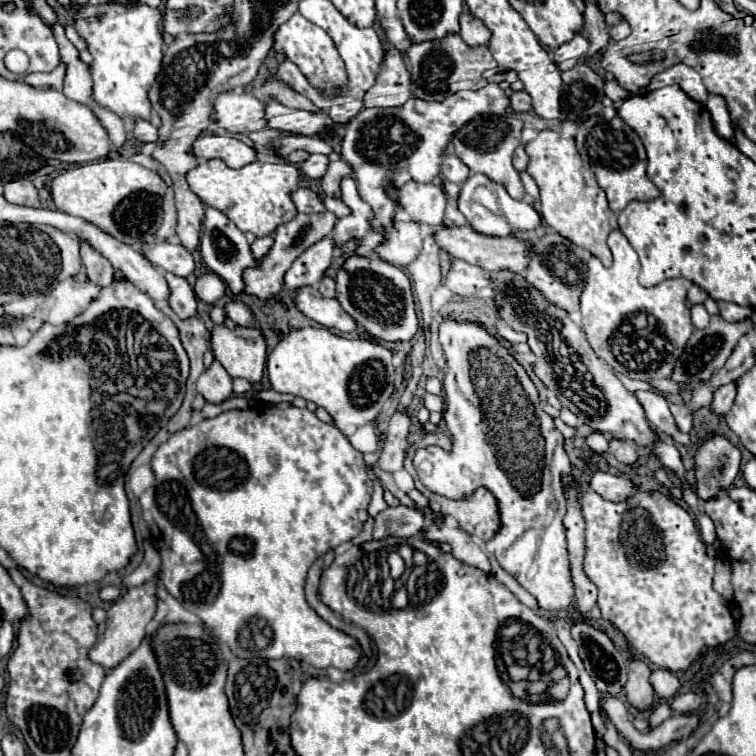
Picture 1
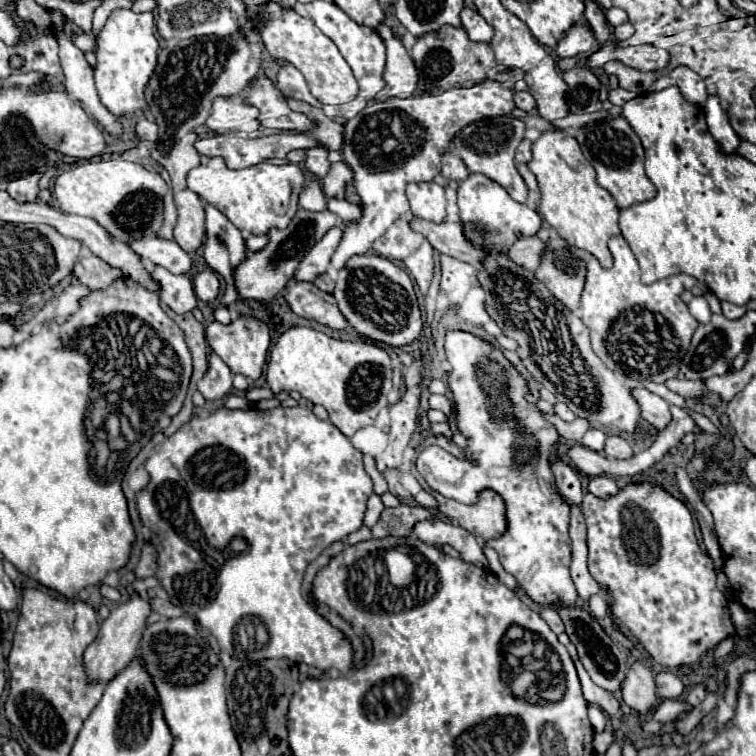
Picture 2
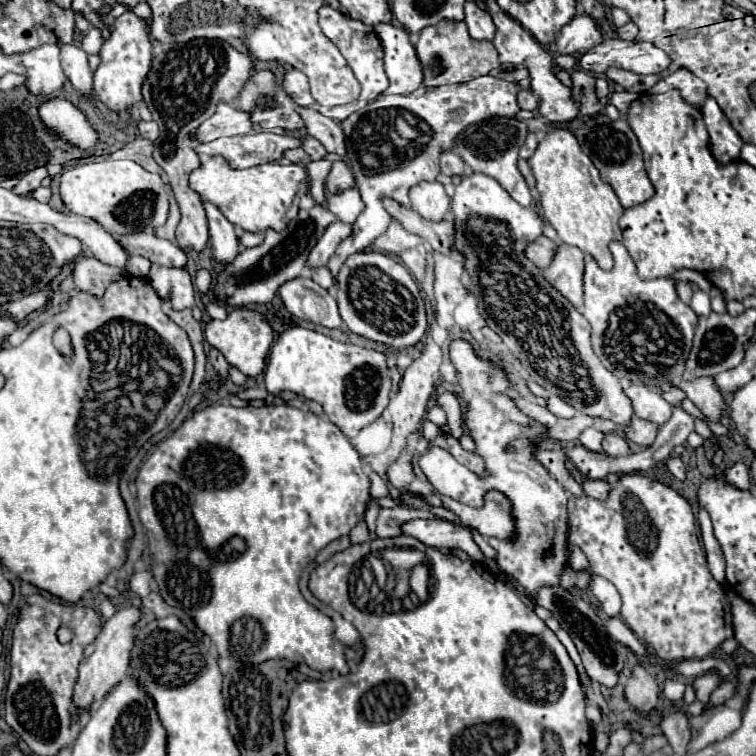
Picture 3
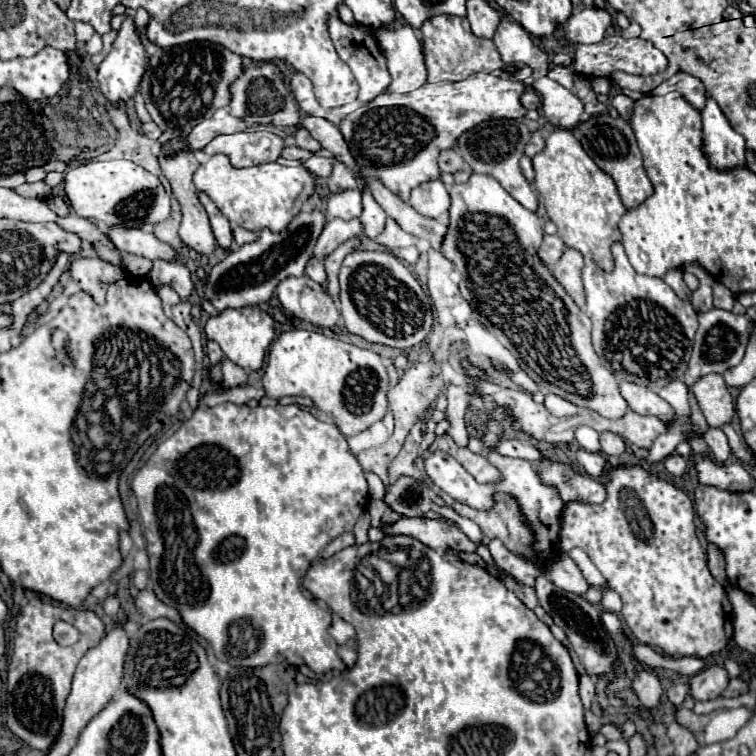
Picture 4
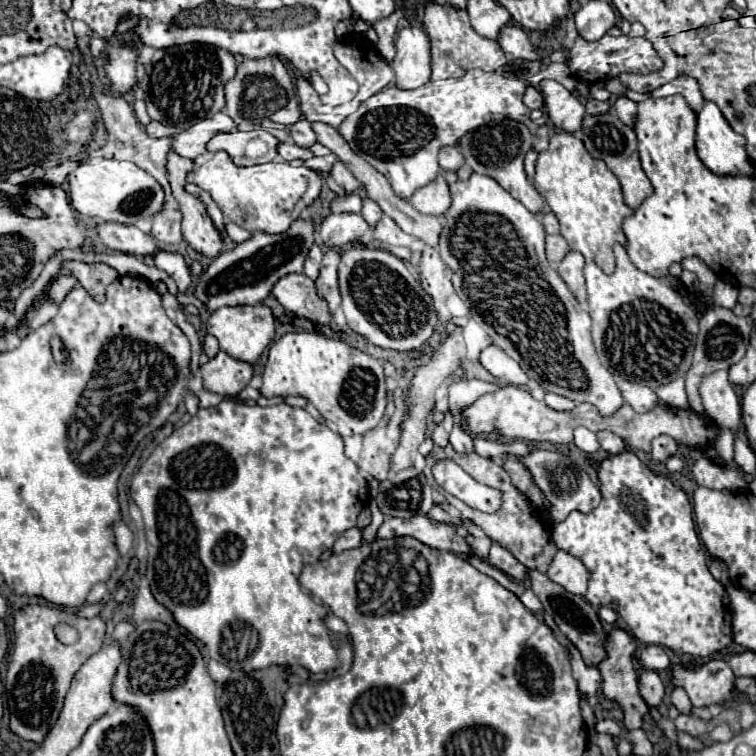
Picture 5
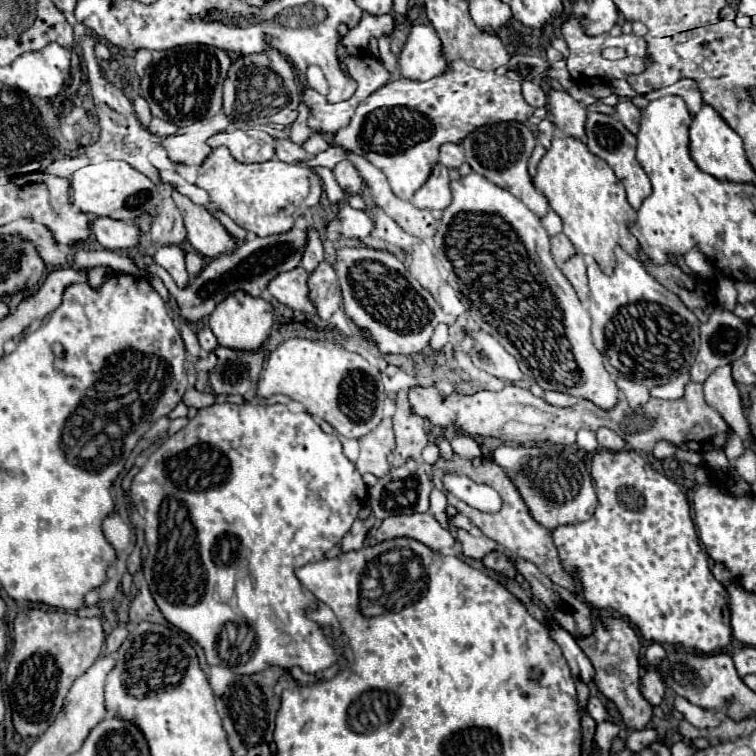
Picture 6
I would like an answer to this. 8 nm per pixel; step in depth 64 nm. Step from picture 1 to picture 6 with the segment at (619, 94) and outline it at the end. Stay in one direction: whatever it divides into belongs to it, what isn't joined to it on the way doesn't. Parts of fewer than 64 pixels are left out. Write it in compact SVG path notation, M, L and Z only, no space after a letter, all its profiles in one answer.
M620 100L616 104L616 116L618 120L632 132L638 132L638 124L640 124L640 110L630 102L630 100Z

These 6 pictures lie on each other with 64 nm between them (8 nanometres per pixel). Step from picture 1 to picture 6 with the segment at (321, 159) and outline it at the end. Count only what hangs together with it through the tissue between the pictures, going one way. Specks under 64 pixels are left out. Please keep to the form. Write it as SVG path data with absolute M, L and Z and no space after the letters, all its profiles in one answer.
M300 104L300 108L298 108L298 118L296 118L296 122L292 124L292 128L290 128L290 140L296 142L296 144L304 144L310 136L316 134L316 130L312 130L312 128L306 124L306 118L308 118L308 108L306 108L306 104Z

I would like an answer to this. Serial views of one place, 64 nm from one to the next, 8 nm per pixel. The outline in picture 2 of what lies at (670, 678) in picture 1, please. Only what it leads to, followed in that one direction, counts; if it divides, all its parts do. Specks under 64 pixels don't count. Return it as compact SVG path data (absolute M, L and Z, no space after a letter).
M658 672L656 674L656 692L664 700L678 700L682 696L684 684L672 672Z

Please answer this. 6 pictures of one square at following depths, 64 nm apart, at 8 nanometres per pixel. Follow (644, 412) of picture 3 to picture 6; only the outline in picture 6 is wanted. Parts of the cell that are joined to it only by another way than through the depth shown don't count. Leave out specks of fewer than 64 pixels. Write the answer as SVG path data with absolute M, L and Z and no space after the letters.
M620 378L616 384L618 384L622 396L628 400L628 404L634 410L640 410L650 400L650 392L644 384L638 384L638 382L632 382L632 380L626 380L626 378Z

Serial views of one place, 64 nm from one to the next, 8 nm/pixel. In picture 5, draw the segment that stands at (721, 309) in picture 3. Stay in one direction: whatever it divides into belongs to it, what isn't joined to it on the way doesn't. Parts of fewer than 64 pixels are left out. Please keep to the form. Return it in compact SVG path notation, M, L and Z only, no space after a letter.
M718 280L716 282L716 288L714 288L714 304L716 306L722 306L722 308L728 308L728 310L733 310L734 306L737 304L738 290L724 282L724 280Z

